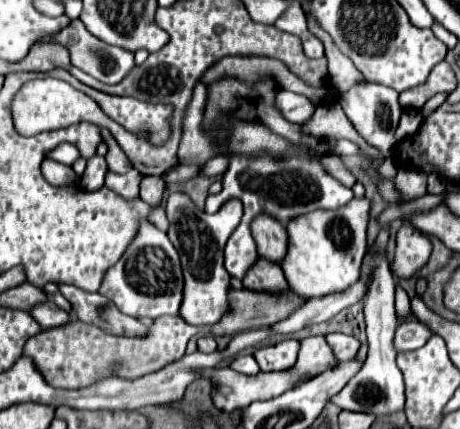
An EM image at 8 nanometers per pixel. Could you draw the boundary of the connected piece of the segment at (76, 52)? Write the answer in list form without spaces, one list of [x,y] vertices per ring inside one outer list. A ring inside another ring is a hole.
[[[81,19],[71,21],[61,33],[51,35],[51,37],[45,37],[43,41],[47,41],[47,39],[55,39],[55,41],[63,43],[63,45],[69,49],[69,53],[71,53],[71,63],[73,63],[75,67],[79,67],[81,71],[85,71],[85,73],[89,73],[91,77],[95,77],[95,79],[99,79],[99,81],[103,81],[103,83],[109,83],[109,85],[115,85],[115,83],[123,81],[123,77],[127,77],[127,73],[135,67],[135,61],[133,61],[133,53],[131,53],[131,51],[125,51],[125,49],[121,49],[121,47],[113,47],[113,45],[107,45],[107,43],[99,41],[97,37],[93,37],[93,35],[85,29],[85,25],[83,25]]]

